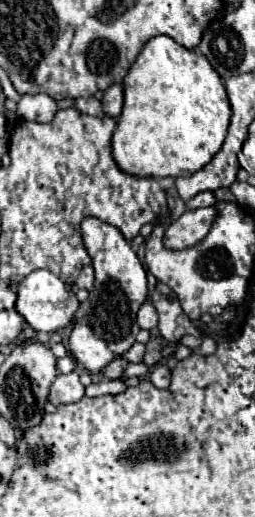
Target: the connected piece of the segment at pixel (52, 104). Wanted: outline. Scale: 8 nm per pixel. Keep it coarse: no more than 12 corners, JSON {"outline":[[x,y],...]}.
{"outline":[[45,93],[23,95],[19,119],[49,123],[59,109]]}

